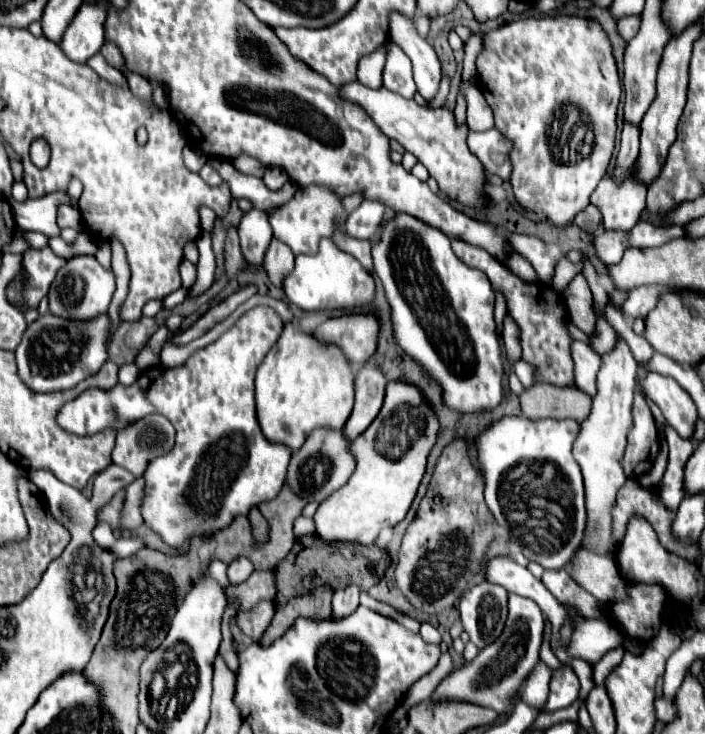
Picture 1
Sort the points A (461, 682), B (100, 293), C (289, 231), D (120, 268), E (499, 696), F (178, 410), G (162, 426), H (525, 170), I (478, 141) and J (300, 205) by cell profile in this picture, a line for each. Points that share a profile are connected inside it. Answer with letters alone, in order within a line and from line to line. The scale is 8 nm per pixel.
A E
B
C J
D
F
G
H
I

